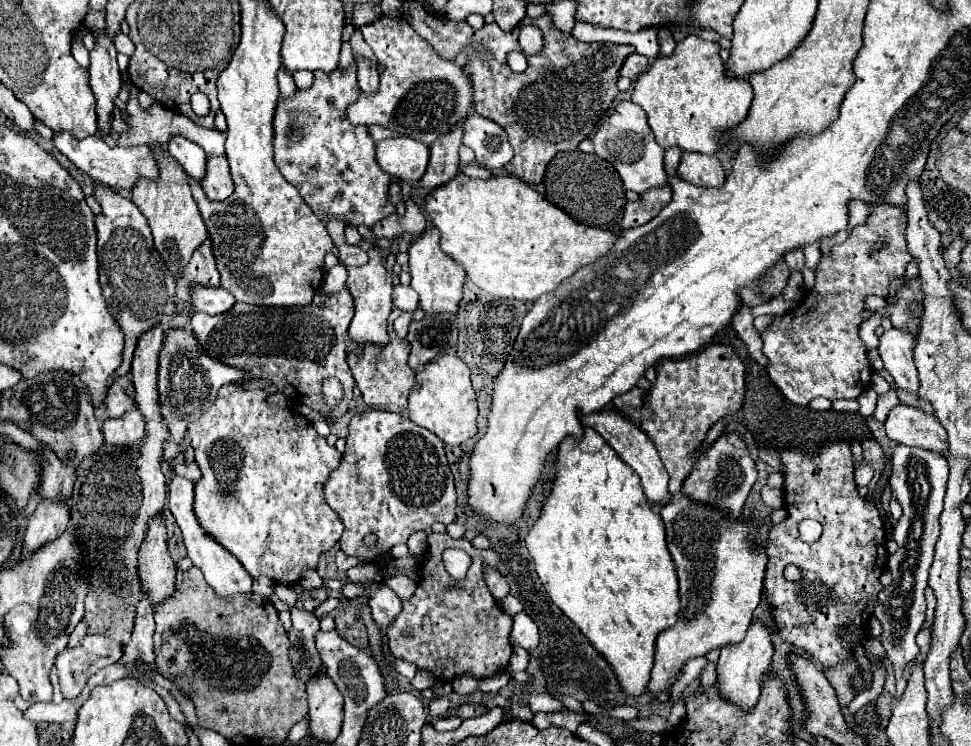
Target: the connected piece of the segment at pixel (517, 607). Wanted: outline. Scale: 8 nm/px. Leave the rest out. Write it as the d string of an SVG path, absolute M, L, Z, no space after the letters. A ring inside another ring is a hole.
M508 594L506 598L502 598L502 600L500 600L500 606L502 606L502 610L504 610L508 616L514 616L514 614L522 612L520 600L516 600L512 594Z

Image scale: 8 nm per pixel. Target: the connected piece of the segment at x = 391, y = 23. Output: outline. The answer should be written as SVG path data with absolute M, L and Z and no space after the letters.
M380 16L362 26L360 32L378 58L380 90L372 98L362 94L358 102L348 108L352 124L380 124L432 146L438 136L448 134L456 124L464 122L470 112L474 112L472 84L464 74L464 64L460 60L442 58L424 38L418 36L404 16Z

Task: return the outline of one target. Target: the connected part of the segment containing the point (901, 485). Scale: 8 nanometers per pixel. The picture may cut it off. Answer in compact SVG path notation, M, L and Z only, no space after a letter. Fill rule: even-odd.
M896 446L894 450L890 488L892 488L892 496L902 506L904 514L892 532L892 538L898 544L898 550L888 558L888 568L892 572L892 584L886 586L878 594L878 602L872 612L882 624L880 642L886 648L886 658L890 660L890 666L896 674L896 696L892 704L898 702L906 686L906 678L904 678L906 664L910 664L918 654L918 646L914 638L926 620L924 590L928 586L928 570L932 566L934 546L940 534L938 518L940 518L942 504L944 504L948 474L950 470L948 470L946 458L940 458L938 454L932 454L930 450L920 450L920 448L910 448L910 446ZM918 472L920 472L920 492L916 494Z

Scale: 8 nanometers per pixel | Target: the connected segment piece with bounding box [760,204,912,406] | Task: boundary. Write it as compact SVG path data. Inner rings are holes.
M870 204L868 220L856 226L830 254L822 254L814 270L814 288L808 290L804 304L774 318L760 334L768 356L766 372L792 404L808 406L818 396L828 400L858 398L866 388L866 380L870 384L868 350L858 334L860 324L868 320L864 298L868 294L886 298L890 282L906 274L906 264L912 256L906 250L904 232L906 212L902 208Z

